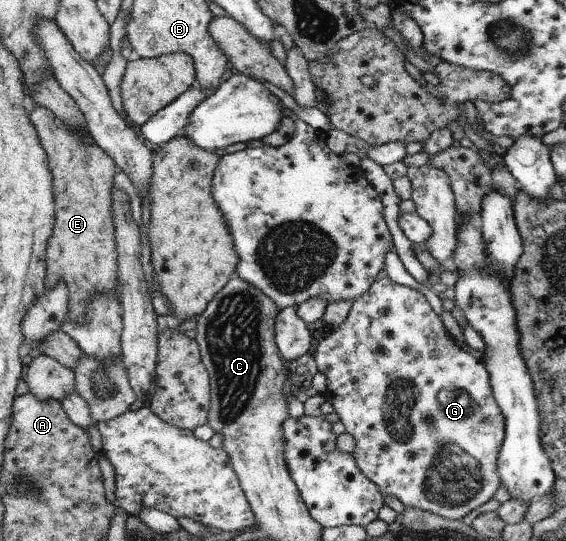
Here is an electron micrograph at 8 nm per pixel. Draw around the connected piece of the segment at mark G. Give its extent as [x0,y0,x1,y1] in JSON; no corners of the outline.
[313,275,505,520]

